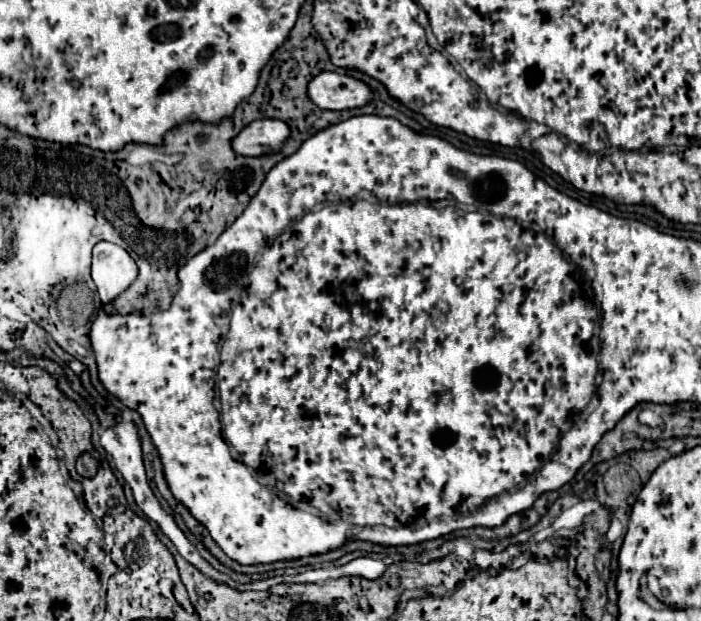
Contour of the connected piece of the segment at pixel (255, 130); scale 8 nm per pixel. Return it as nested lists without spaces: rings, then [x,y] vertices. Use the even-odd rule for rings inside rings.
[[[259,119],[259,121],[253,121],[249,127],[245,127],[233,139],[233,149],[239,155],[249,155],[249,157],[271,155],[271,153],[281,151],[289,135],[291,135],[291,129],[285,121]]]

